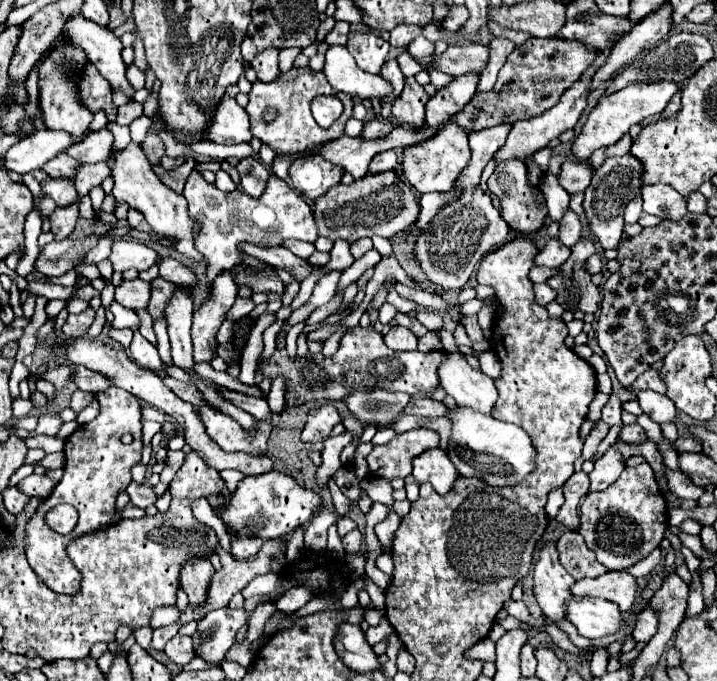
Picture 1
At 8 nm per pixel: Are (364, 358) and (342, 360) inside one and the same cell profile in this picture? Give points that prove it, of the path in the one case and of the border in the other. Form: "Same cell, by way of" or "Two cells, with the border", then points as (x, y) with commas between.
Same cell, by way of (350, 351)

